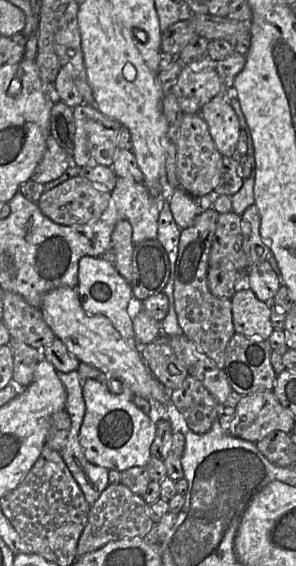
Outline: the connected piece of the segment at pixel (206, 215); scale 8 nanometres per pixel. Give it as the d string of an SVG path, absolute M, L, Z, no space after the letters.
M213 209L206 210L195 218L191 226L181 230L173 272L173 296L177 321L183 334L213 360L219 369L223 369L226 349L235 331L231 300L212 295L207 283L210 250L218 215Z

